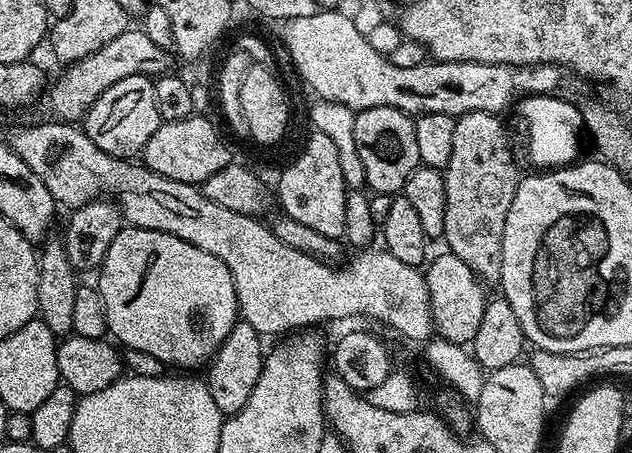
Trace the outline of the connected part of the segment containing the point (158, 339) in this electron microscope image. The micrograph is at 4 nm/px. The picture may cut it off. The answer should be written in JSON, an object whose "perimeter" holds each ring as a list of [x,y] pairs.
{"perimeter":[[[124,226],[109,245],[97,275],[97,290],[105,305],[108,332],[115,334],[124,348],[141,349],[141,353],[157,357],[161,364],[172,363],[175,369],[195,369],[191,367],[210,364],[240,318],[235,282],[226,265],[213,257],[213,253],[205,253],[205,249],[197,249],[197,245],[189,245],[189,241],[181,241],[181,237],[169,233]]]}

